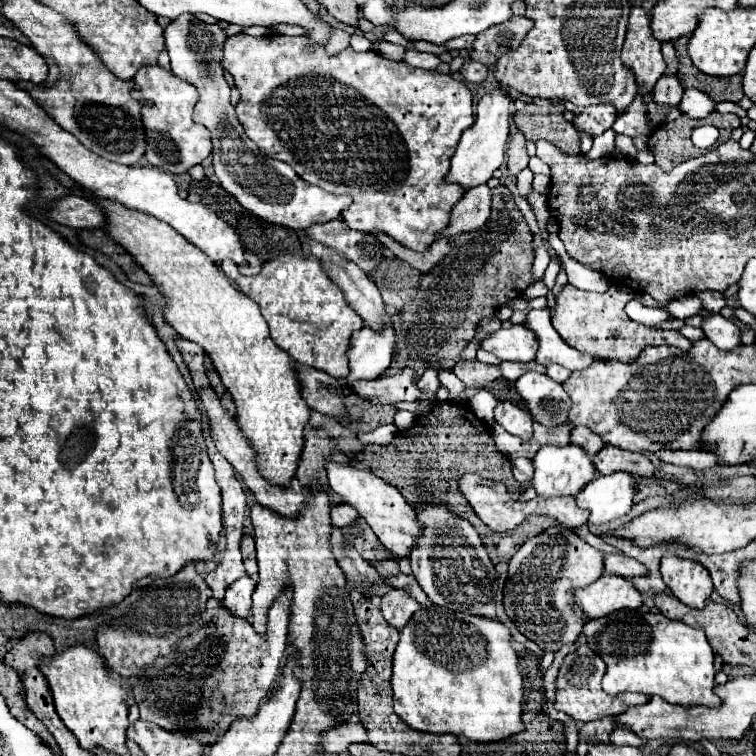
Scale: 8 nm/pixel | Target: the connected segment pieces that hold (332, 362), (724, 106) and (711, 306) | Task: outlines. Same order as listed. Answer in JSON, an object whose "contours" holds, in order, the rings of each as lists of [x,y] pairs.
{"contours":[[[[281,254],[263,262],[257,276],[237,280],[237,266],[231,260],[221,262],[221,270],[259,304],[261,316],[269,324],[273,342],[289,352],[299,364],[327,372],[333,378],[345,378],[349,374],[347,348],[355,330],[363,328],[361,318],[349,308],[341,288],[327,276],[323,262],[313,256]]],[[[718,102],[715,104],[715,112],[719,114],[734,113],[740,118],[747,116],[747,111],[744,110],[741,106],[732,102]]],[[[705,292],[705,294],[701,294],[699,298],[701,298],[703,306],[705,306],[707,310],[711,310],[711,312],[719,312],[719,310],[725,306],[725,296],[723,296],[723,292]]]]}

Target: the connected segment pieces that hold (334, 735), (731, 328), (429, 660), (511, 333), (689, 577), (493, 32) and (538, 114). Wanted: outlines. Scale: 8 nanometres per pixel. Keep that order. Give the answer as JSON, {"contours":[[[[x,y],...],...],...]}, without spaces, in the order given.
{"contours":[[[[341,724],[321,734],[321,752],[339,754],[345,752],[353,742],[367,742],[367,732],[361,724]]],[[[711,314],[703,322],[705,336],[721,350],[733,350],[741,344],[741,330],[733,320],[723,318],[721,314]]],[[[439,606],[419,608],[401,628],[401,640],[393,654],[391,684],[395,712],[415,730],[457,734],[473,742],[499,742],[523,732],[523,674],[519,670],[519,656],[511,648],[511,632],[499,620],[451,612]]],[[[525,326],[499,328],[491,332],[479,348],[495,354],[499,360],[531,362],[537,352],[537,338]]],[[[665,554],[661,558],[661,576],[673,596],[691,608],[703,608],[713,592],[709,572],[695,560]]],[[[513,16],[509,22],[491,26],[489,30],[477,34],[473,44],[473,60],[485,66],[493,66],[507,50],[517,48],[531,28],[533,20],[527,16]]],[[[527,103],[523,110],[515,112],[513,122],[525,134],[525,138],[545,138],[559,148],[567,148],[565,144],[569,144],[571,154],[579,152],[579,132],[563,118],[563,114],[545,114],[545,106]]]]}

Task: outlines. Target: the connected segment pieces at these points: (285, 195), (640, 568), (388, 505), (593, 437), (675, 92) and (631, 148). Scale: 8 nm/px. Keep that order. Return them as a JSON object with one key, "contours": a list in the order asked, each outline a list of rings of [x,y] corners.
{"contours":[[[[183,14],[165,28],[165,46],[171,58],[171,70],[177,78],[191,82],[199,90],[199,102],[195,104],[195,118],[211,132],[213,142],[213,168],[219,184],[237,198],[237,202],[255,216],[279,224],[285,228],[301,230],[317,222],[329,222],[339,218],[351,204],[351,196],[335,196],[301,180],[293,168],[285,162],[267,158],[245,134],[235,106],[231,104],[231,88],[225,80],[225,68],[221,66],[223,44],[227,34],[217,24],[205,24],[195,16]]],[[[605,554],[605,572],[617,576],[645,576],[649,570],[645,570],[645,566],[635,558],[623,554]]],[[[327,460],[325,464],[327,478],[329,478],[329,488],[343,498],[345,504],[353,506],[359,516],[371,526],[371,530],[377,534],[379,542],[393,552],[397,558],[409,556],[415,538],[421,534],[421,524],[415,518],[413,508],[403,500],[403,496],[397,492],[397,488],[389,486],[385,480],[375,476],[371,470],[361,470],[355,468],[353,464],[341,464],[335,460]]],[[[575,426],[571,430],[571,442],[585,448],[591,456],[595,456],[603,446],[605,442],[601,442],[601,438],[597,438],[597,434],[593,434],[589,428],[585,426]]],[[[663,74],[657,84],[653,86],[653,100],[659,104],[669,104],[669,106],[677,106],[681,102],[683,96],[683,86],[677,78],[677,74]]],[[[617,134],[615,136],[615,146],[617,146],[617,150],[621,150],[627,158],[631,156],[631,158],[635,158],[637,156],[637,146],[631,142],[631,138],[629,136],[623,136],[623,134]]]]}

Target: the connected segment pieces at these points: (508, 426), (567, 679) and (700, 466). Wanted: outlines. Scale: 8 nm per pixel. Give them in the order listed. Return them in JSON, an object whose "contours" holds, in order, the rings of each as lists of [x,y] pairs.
{"contours":[[[[505,400],[505,402],[499,402],[495,406],[493,414],[495,414],[495,422],[501,424],[507,432],[511,432],[511,434],[515,434],[515,436],[519,436],[523,440],[531,438],[533,418],[531,418],[531,414],[527,410],[523,410],[519,406],[515,406],[513,402]]],[[[587,644],[579,646],[575,652],[567,654],[559,668],[559,674],[557,674],[555,708],[569,714],[577,722],[591,722],[591,720],[599,720],[603,716],[619,716],[621,712],[625,712],[631,706],[641,706],[645,702],[649,702],[649,696],[645,696],[645,694],[619,694],[619,696],[605,694],[605,690],[601,688],[601,678],[603,678],[605,670],[607,670],[607,666],[601,660],[601,656],[593,654],[593,650]]],[[[687,450],[687,452],[659,452],[657,454],[663,464],[677,464],[677,466],[689,466],[695,470],[707,470],[715,468],[719,464],[719,458],[715,452],[709,450]]]]}

